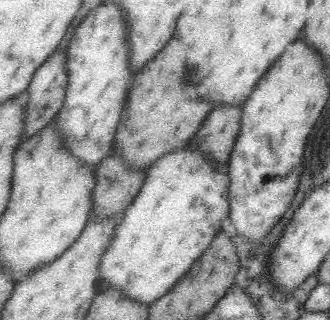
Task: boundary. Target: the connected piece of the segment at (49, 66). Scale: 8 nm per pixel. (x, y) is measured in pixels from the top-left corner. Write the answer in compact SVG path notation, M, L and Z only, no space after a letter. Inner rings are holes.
M60 47L39 68L26 91L27 128L23 141L54 121L65 104L69 91L68 53Z

